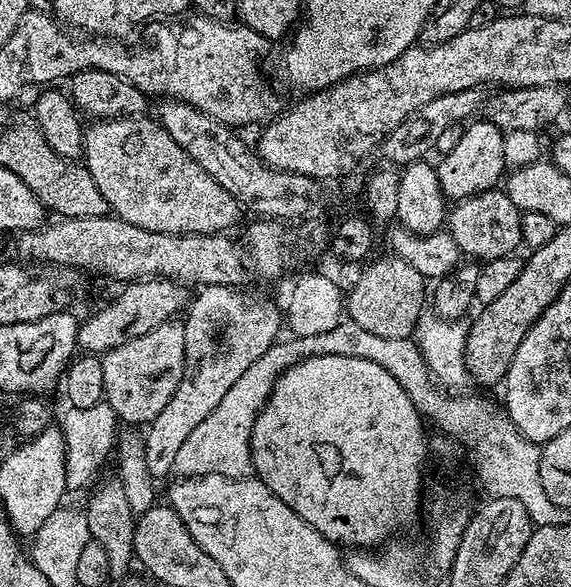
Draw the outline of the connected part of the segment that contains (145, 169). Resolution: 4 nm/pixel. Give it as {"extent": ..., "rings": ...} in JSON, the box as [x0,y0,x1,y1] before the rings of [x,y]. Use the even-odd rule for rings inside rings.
{"extent":[83,116,240,233],"rings":[[[152,116],[110,117],[94,120],[90,125],[93,126],[85,129],[83,164],[91,179],[95,179],[106,206],[127,223],[156,233],[225,233],[240,219],[240,202],[203,171]]]}

